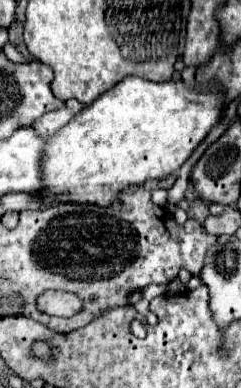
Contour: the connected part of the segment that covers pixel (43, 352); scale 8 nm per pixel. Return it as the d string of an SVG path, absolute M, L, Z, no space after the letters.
M37 341L37 343L33 343L33 347L31 347L33 355L39 357L39 359L43 359L43 361L49 361L49 359L51 359L51 355L53 355L51 349L53 349L53 347L49 347L49 343L45 343L45 341Z

